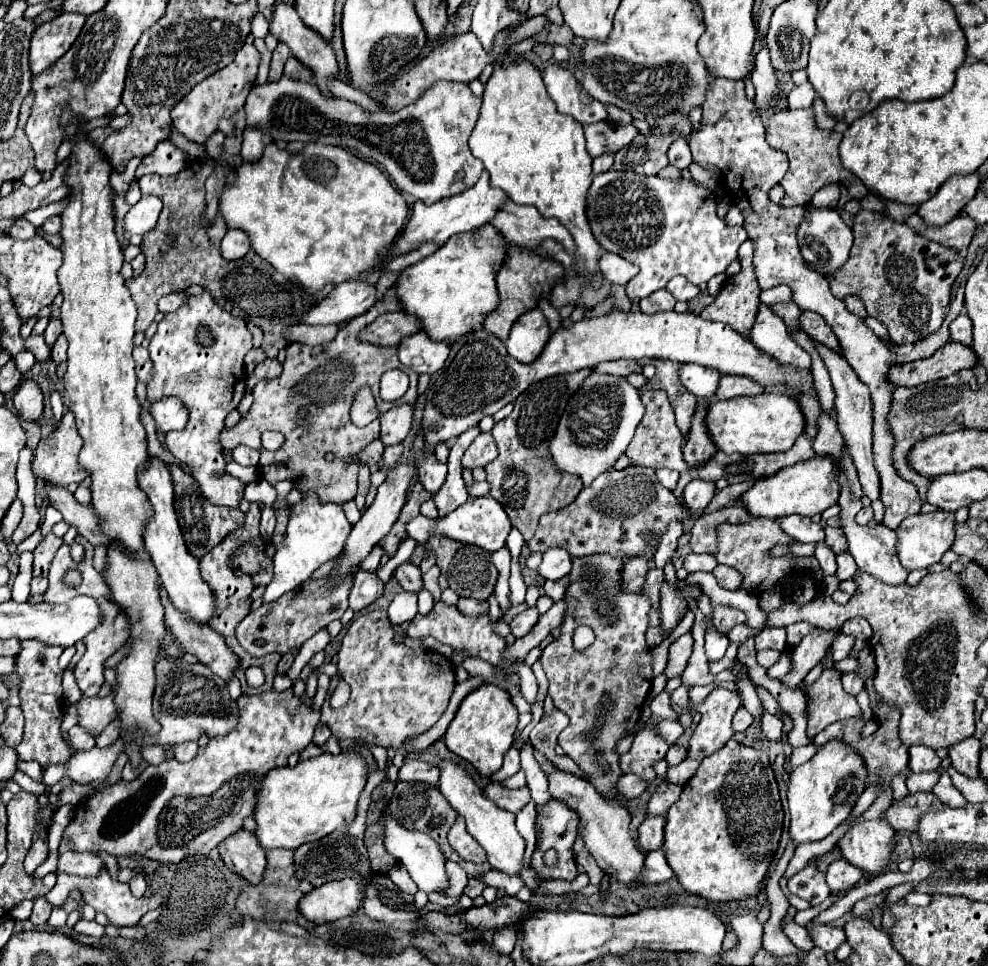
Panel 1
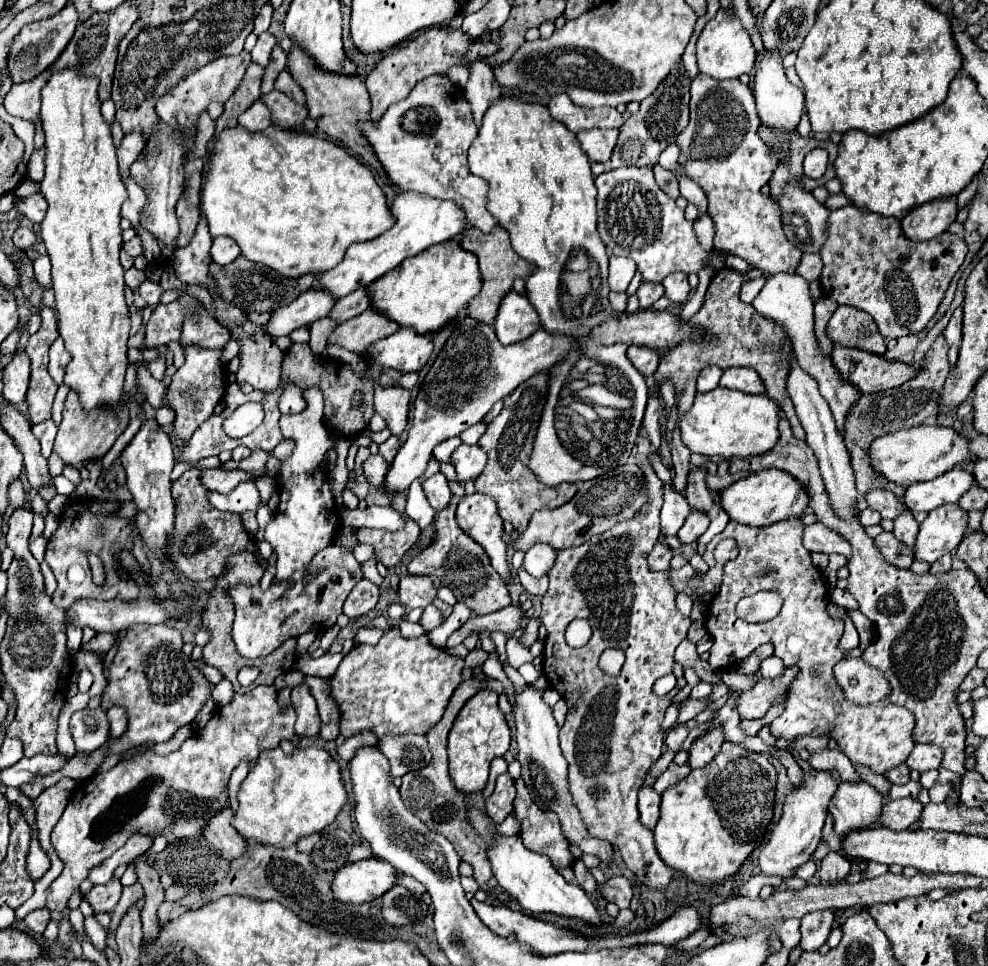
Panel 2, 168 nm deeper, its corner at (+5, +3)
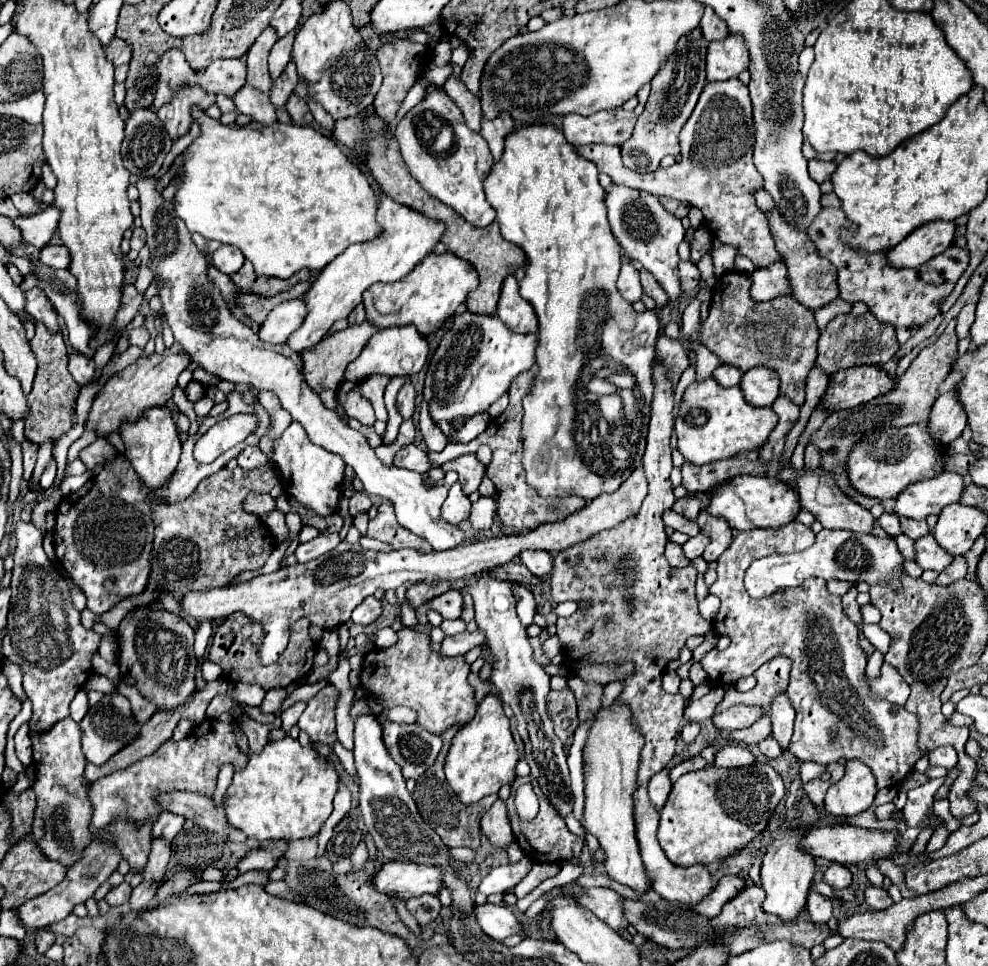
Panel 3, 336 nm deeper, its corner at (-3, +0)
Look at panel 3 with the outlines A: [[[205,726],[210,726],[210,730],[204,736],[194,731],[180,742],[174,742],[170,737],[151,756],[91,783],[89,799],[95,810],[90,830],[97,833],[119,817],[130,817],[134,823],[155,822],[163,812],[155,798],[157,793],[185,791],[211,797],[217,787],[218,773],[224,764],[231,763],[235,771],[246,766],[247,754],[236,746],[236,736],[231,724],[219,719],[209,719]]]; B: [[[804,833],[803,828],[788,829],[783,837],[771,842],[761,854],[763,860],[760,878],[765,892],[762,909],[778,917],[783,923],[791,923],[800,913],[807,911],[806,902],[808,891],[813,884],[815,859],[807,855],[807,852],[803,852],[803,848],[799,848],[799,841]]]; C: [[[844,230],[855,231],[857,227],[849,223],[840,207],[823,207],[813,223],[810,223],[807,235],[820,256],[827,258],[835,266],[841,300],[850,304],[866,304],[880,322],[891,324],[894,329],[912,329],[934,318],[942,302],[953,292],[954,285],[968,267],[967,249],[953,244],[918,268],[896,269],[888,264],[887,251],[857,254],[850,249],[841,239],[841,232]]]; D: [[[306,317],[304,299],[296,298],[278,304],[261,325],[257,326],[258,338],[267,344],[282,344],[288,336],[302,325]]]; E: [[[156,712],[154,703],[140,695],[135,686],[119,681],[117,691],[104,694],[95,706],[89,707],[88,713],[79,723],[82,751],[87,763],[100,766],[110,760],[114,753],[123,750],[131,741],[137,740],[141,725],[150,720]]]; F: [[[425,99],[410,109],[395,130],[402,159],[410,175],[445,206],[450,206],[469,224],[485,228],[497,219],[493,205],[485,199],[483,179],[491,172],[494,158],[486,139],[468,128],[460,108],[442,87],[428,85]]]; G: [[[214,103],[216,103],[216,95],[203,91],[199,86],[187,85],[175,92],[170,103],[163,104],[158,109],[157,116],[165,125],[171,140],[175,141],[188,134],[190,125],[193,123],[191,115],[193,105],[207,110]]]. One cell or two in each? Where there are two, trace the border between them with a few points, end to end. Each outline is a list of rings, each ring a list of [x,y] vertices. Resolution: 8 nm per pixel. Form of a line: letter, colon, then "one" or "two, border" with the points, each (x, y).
A: one
B: one
C: one
D: one
E: two, border (116, 691), (129, 702), (131, 712), (140, 725)
F: one
G: one

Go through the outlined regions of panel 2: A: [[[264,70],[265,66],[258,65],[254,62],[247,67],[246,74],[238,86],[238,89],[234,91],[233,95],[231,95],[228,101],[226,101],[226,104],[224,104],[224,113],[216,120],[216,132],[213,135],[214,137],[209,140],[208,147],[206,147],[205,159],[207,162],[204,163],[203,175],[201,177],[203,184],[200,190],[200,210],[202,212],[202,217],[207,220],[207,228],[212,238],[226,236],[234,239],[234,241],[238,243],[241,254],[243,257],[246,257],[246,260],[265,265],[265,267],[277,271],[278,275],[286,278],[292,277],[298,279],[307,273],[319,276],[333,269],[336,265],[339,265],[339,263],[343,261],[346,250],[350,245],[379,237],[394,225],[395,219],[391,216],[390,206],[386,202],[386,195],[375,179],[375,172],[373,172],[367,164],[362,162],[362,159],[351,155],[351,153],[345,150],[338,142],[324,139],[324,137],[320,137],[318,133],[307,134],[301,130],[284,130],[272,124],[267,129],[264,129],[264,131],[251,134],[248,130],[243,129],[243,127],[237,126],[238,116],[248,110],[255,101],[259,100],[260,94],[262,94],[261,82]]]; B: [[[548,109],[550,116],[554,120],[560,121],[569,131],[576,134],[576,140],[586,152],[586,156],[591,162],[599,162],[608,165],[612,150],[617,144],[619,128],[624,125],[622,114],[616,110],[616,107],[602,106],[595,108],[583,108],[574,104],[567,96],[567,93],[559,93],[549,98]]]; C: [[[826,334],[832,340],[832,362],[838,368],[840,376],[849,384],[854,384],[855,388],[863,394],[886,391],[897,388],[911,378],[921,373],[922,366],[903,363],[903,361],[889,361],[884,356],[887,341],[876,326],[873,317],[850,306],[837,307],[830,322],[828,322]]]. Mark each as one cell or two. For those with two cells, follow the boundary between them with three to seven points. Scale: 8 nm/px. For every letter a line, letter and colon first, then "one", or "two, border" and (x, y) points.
A: two, border (236, 126), (224, 128), (216, 136), (207, 160), (209, 168), (204, 175), (204, 182)
B: two, border (618, 128), (583, 128), (576, 134)
C: two, border (834, 344), (838, 343), (847, 347), (859, 348), (882, 356)

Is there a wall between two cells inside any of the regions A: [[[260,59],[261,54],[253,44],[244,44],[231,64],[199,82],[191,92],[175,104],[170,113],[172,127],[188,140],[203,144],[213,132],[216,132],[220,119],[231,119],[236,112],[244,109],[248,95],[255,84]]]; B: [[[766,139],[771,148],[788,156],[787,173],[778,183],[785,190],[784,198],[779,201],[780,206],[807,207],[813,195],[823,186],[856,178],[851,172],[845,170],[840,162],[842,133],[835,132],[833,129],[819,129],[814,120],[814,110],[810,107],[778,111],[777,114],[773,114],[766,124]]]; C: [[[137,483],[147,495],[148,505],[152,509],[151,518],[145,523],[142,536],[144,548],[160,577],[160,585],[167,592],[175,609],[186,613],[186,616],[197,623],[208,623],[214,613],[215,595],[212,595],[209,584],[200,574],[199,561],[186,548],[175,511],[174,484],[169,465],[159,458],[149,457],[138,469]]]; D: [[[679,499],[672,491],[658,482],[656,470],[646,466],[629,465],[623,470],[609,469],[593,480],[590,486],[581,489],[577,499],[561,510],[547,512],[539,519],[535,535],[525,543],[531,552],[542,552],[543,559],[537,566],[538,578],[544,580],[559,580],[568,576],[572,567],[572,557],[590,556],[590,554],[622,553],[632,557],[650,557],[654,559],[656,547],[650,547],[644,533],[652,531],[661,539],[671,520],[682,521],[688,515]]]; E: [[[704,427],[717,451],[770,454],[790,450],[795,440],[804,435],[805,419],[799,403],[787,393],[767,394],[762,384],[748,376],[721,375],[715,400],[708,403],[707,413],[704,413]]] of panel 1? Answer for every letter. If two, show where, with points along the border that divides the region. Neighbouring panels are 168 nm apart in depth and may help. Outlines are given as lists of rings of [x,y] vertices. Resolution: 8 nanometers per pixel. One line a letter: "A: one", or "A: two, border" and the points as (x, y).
A: one
B: one
C: one
D: two, border (544, 553), (549, 547), (557, 546), (562, 547), (571, 557)
E: two, border (763, 390), (761, 393), (754, 395), (739, 395), (729, 399), (715, 400)

